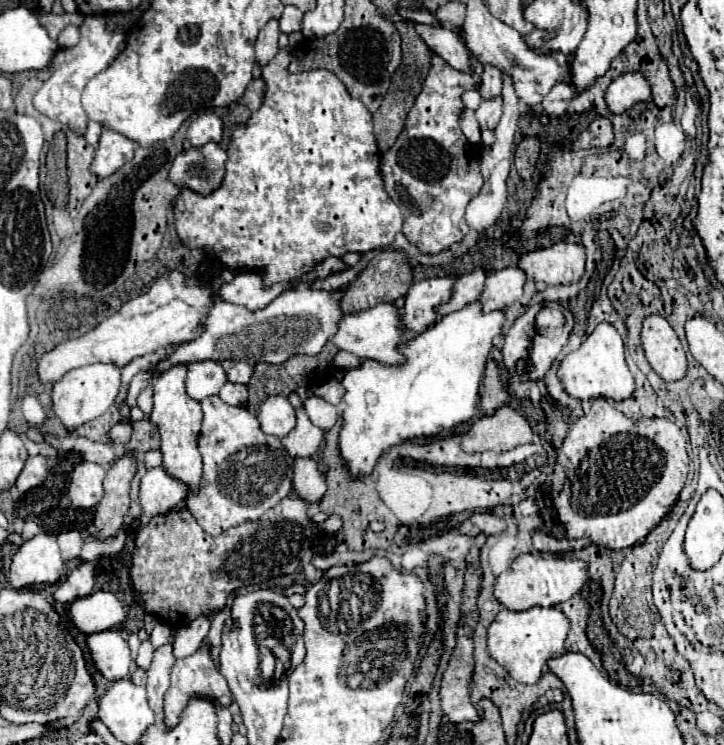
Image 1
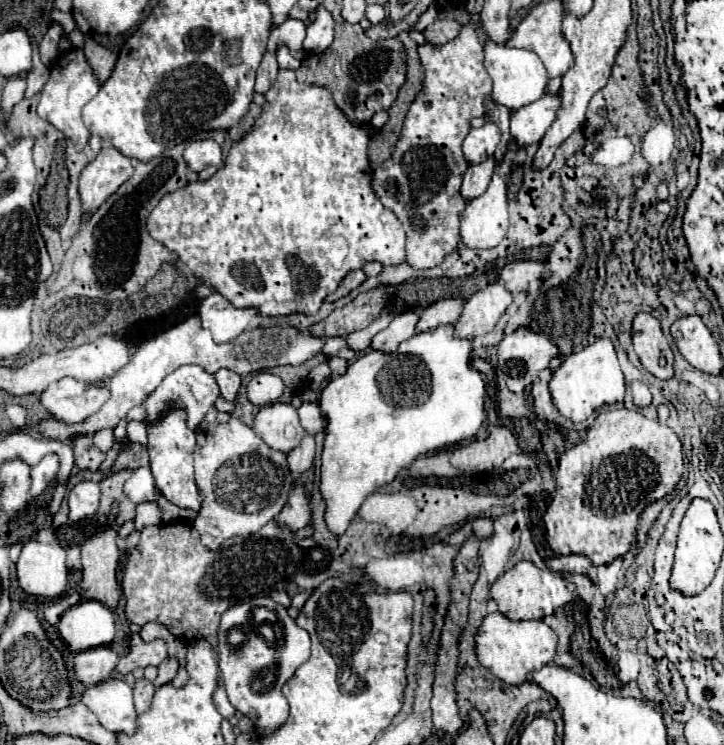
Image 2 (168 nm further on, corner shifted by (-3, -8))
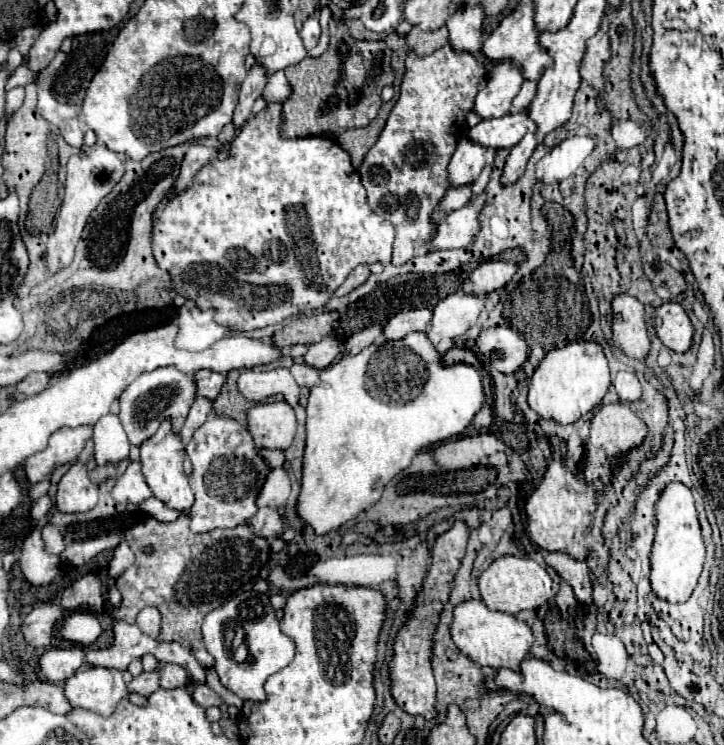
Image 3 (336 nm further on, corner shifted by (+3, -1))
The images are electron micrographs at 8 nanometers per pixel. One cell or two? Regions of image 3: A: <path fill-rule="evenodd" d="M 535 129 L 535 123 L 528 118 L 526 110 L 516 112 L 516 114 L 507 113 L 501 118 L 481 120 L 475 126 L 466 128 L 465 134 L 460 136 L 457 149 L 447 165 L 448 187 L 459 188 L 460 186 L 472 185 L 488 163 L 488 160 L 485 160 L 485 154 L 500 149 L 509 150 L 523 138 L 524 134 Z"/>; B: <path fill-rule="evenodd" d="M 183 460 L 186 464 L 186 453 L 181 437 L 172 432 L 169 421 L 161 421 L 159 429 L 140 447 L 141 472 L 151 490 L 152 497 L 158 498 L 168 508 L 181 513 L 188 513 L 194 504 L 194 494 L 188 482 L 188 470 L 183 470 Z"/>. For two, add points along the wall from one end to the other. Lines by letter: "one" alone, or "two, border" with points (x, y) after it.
A: two, border (465, 134), (473, 141), (480, 143), (490, 150)
B: one

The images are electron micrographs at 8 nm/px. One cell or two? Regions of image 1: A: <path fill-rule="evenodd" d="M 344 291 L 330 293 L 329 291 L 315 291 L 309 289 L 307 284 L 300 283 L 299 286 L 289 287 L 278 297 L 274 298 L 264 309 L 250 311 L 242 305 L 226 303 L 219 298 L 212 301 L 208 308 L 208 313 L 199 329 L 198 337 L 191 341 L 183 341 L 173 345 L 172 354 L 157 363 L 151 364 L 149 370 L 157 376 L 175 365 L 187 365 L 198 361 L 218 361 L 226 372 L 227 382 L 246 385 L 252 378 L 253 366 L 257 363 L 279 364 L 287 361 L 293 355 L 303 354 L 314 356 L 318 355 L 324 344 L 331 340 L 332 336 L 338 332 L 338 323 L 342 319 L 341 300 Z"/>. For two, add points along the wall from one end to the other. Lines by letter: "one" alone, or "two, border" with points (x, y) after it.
A: two, border (221, 362), (225, 359), (242, 360), (252, 366)

